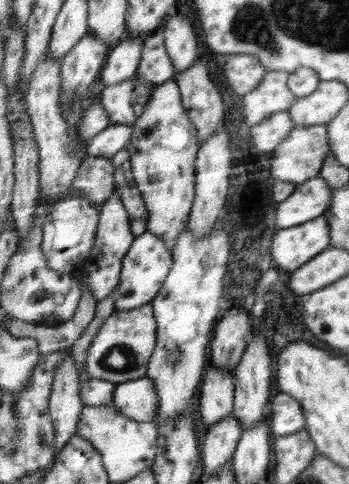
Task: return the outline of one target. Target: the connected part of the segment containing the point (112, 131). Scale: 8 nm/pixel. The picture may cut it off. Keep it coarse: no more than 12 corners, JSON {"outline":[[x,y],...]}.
{"outline":[[114,124],[87,146],[87,156],[112,158],[132,138],[129,124]]}

